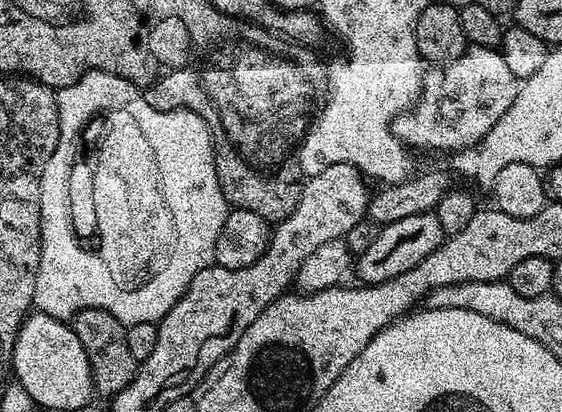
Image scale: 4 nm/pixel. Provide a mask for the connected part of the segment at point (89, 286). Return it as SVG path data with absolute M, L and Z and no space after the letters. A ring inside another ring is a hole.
M89 72L86 76L81 76L71 86L60 89L57 92L57 105L59 106L59 142L55 146L55 150L51 154L49 159L48 171L53 172L57 176L61 176L64 172L69 172L77 164L77 139L81 136L81 131L85 128L85 123L92 118L96 112L105 112L110 108L109 112L109 129L105 132L105 137L101 140L101 149L97 152L97 165L93 168L93 176L91 176L91 186L101 186L101 218L91 218L92 223L95 225L95 230L103 230L103 232L95 232L96 239L99 241L99 246L107 246L107 250L99 250L99 252L107 252L107 254L100 254L101 258L135 258L135 256L153 256L153 252L159 250L159 240L151 240L151 218L145 218L145 222L135 222L135 214L141 214L139 210L141 208L149 208L149 204L145 206L137 206L141 200L145 198L153 198L155 202L159 202L159 206L165 206L165 210L159 210L159 216L163 216L161 220L161 228L159 228L159 236L161 238L161 232L169 232L171 230L171 222L167 222L169 228L165 228L165 214L169 216L169 207L173 207L173 216L178 216L181 219L181 233L179 234L179 242L177 244L177 257L168 264L168 268L165 271L161 271L160 276L152 280L147 286L140 287L138 292L122 291L119 288L113 288L113 284L105 284L105 280L85 280L85 254L88 251L88 247L84 243L81 243L77 232L73 229L73 200L69 196L49 196L49 194L42 195L41 197L41 257L39 258L39 274L37 275L41 280L41 304L37 307L36 311L46 312L51 318L56 320L68 321L79 310L84 308L98 308L99 310L107 310L107 314L115 314L115 318L123 325L138 324L139 322L151 322L157 324L163 317L171 310L171 306L175 306L175 302L179 302L179 298L187 290L187 286L191 286L191 278L195 278L195 274L199 274L199 270L210 267L214 263L213 255L215 254L215 242L219 242L219 230L223 230L223 222L229 217L231 211L231 205L223 194L223 190L219 186L219 174L217 173L217 167L215 166L215 152L213 151L213 136L209 132L207 122L199 114L190 112L188 108L174 108L171 112L164 112L159 110L155 106L151 106L151 102L147 102L147 98L141 96L139 89L132 84L130 80L124 80L119 78L115 74L110 72ZM133 244L133 250L135 250L135 256L129 256L129 246ZM137 248L141 250L149 250L151 252L143 252L143 254L137 254Z

